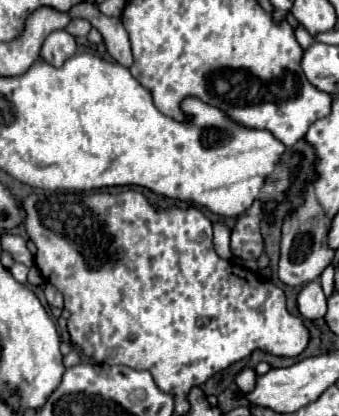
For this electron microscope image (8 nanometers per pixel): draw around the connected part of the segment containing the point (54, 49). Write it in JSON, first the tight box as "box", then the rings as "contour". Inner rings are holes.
{"box":[41,30,75,66],"contour":[[[55,30],[47,36],[41,48],[41,60],[51,66],[63,66],[75,54],[75,38],[67,30]]]}

